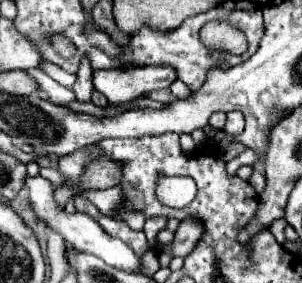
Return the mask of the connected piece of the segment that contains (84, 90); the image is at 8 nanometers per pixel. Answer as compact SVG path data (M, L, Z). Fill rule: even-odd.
M86 58L80 64L78 80L72 86L72 90L74 90L78 102L90 102L92 100L92 90L94 90L94 86L92 86L92 68L90 68L90 64L88 64Z

